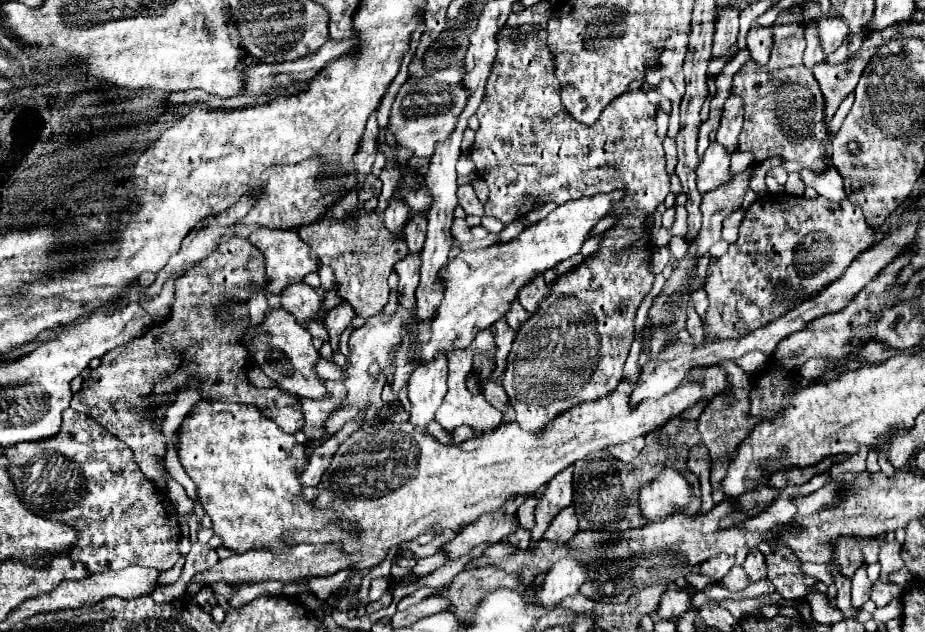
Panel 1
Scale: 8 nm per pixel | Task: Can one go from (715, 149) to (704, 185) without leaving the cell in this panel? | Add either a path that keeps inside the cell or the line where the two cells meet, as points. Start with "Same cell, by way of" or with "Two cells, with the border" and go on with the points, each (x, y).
Same cell, by way of (706, 167)

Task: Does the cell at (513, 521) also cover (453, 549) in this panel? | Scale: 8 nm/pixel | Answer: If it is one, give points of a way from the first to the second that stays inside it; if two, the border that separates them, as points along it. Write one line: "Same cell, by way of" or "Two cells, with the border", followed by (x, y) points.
Same cell, by way of (483, 535)

